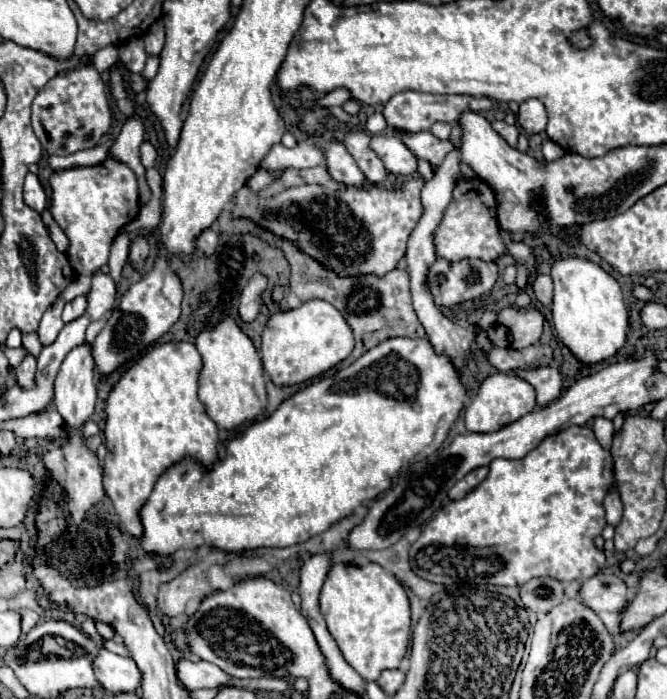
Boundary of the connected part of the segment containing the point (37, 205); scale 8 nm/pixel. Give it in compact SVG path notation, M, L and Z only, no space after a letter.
M34 173L26 175L24 201L26 201L28 207L32 207L38 213L42 213L46 209L46 191L44 191L44 187L40 185L40 181L38 181L38 177Z

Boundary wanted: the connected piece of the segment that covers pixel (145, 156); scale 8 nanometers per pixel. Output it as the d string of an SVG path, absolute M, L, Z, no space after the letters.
M146 141L140 145L140 161L142 161L142 165L146 169L152 167L154 161L156 161L156 149L150 143L146 143Z

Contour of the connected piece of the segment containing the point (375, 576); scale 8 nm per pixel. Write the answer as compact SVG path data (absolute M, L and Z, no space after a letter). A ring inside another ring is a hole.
M336 563L320 591L320 611L344 659L364 681L378 681L384 669L398 669L410 645L410 599L394 575L378 563L356 567Z

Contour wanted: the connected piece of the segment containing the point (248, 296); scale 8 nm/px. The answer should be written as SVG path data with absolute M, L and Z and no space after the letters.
M256 273L250 283L244 287L242 295L240 295L240 305L238 305L238 315L244 323L252 323L260 311L260 303L262 303L262 293L266 289L266 277Z

